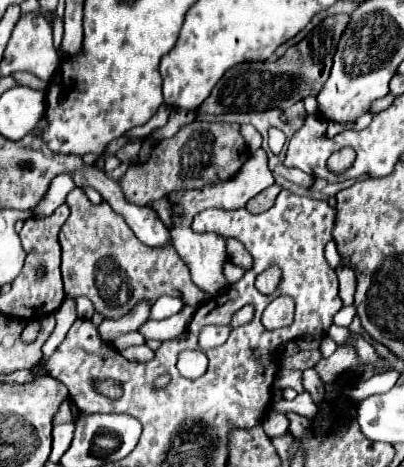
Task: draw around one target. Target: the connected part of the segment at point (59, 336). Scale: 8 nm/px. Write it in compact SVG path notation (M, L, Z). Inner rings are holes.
M66 297L66 299L64 299L64 303L62 303L62 307L56 311L56 327L54 327L52 335L48 337L48 341L46 341L46 343L44 343L44 347L42 347L44 359L48 359L48 357L56 351L56 347L62 343L62 339L64 339L64 335L68 333L70 325L74 323L74 319L76 319L74 299Z

